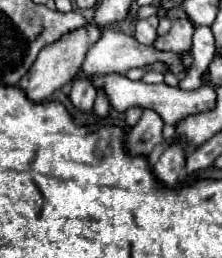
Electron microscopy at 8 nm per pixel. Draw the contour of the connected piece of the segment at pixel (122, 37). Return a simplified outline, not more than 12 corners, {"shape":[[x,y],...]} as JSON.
{"shape":[[111,28],[89,46],[81,72],[127,74],[151,62],[181,72],[179,54],[159,52]]}

